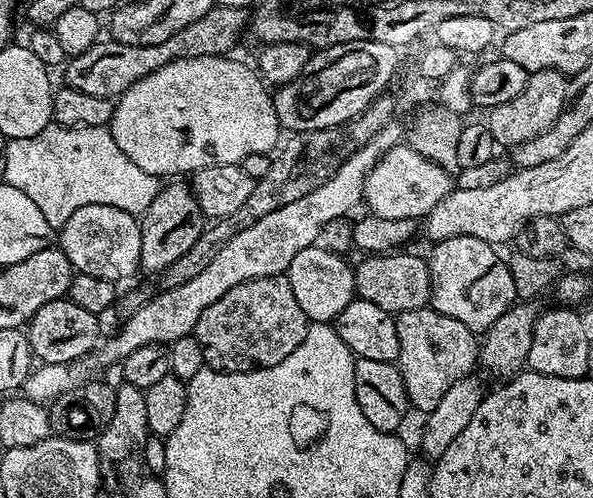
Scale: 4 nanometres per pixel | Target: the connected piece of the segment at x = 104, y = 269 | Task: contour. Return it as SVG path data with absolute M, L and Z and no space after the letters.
M92 204L72 212L70 219L60 227L60 234L60 249L79 274L100 276L100 280L121 284L125 278L139 273L142 224L133 214L108 204Z

